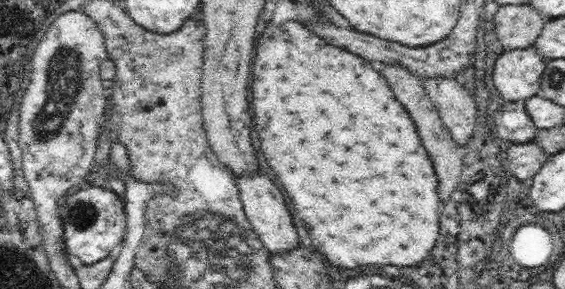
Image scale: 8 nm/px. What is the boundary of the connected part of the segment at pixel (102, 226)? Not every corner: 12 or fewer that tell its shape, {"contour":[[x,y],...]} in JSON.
{"contour":[[81,185],[61,201],[65,249],[90,266],[120,246],[119,194]]}

